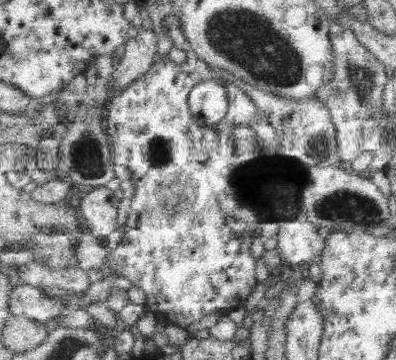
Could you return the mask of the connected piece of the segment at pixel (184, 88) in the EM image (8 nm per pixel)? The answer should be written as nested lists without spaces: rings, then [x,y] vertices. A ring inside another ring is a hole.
[[[168,17],[163,26],[172,38],[172,46],[186,52],[186,60],[176,64],[168,54],[161,56],[142,77],[116,91],[107,101],[105,117],[107,133],[111,135],[112,161],[127,166],[131,172],[130,181],[135,184],[124,235],[118,246],[109,252],[108,262],[110,272],[125,276],[132,285],[145,292],[144,304],[156,315],[157,320],[166,320],[186,328],[212,312],[224,313],[244,304],[257,283],[258,261],[250,248],[257,238],[257,224],[263,222],[263,218],[255,212],[251,200],[267,198],[271,184],[267,176],[239,176],[239,172],[243,174],[251,162],[241,162],[235,153],[231,132],[239,124],[249,124],[257,131],[262,146],[267,150],[275,150],[277,129],[244,90],[227,81],[224,84],[229,99],[227,116],[217,128],[199,126],[188,103],[189,94],[194,86],[211,78],[213,71],[190,47],[179,19]],[[227,219],[245,222],[245,236],[235,236],[227,225]]]

